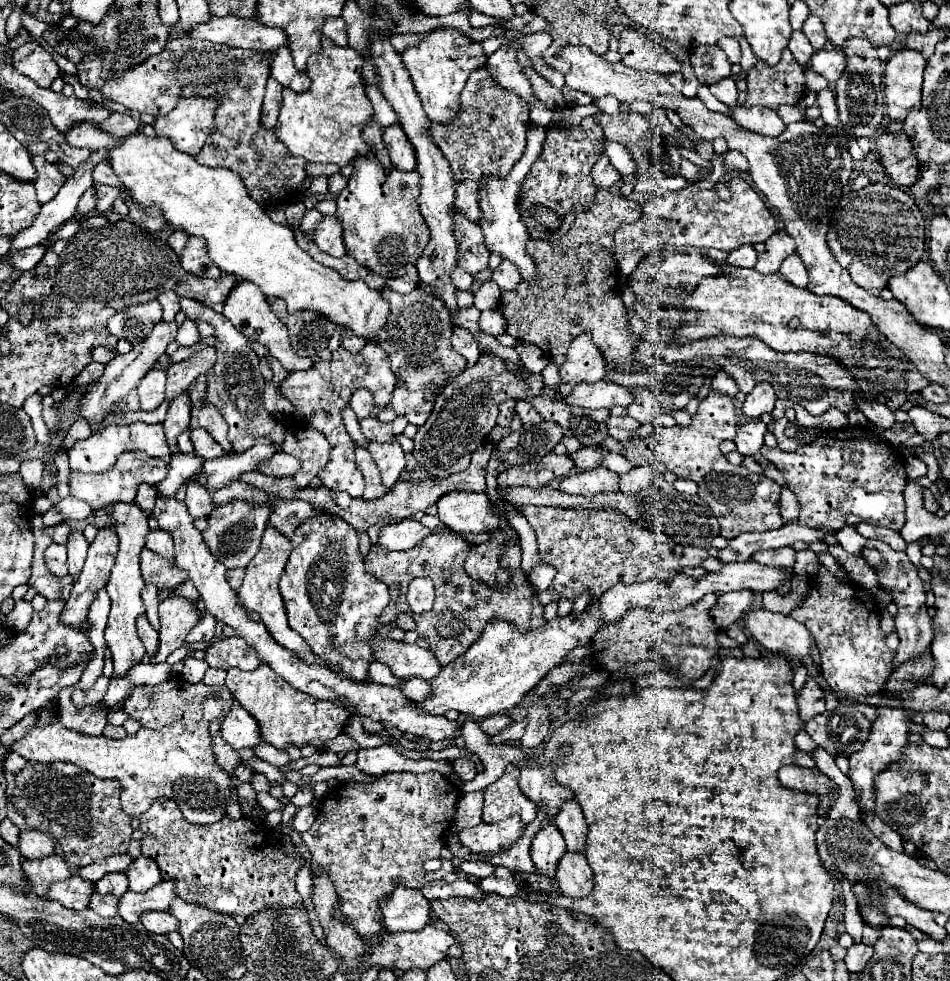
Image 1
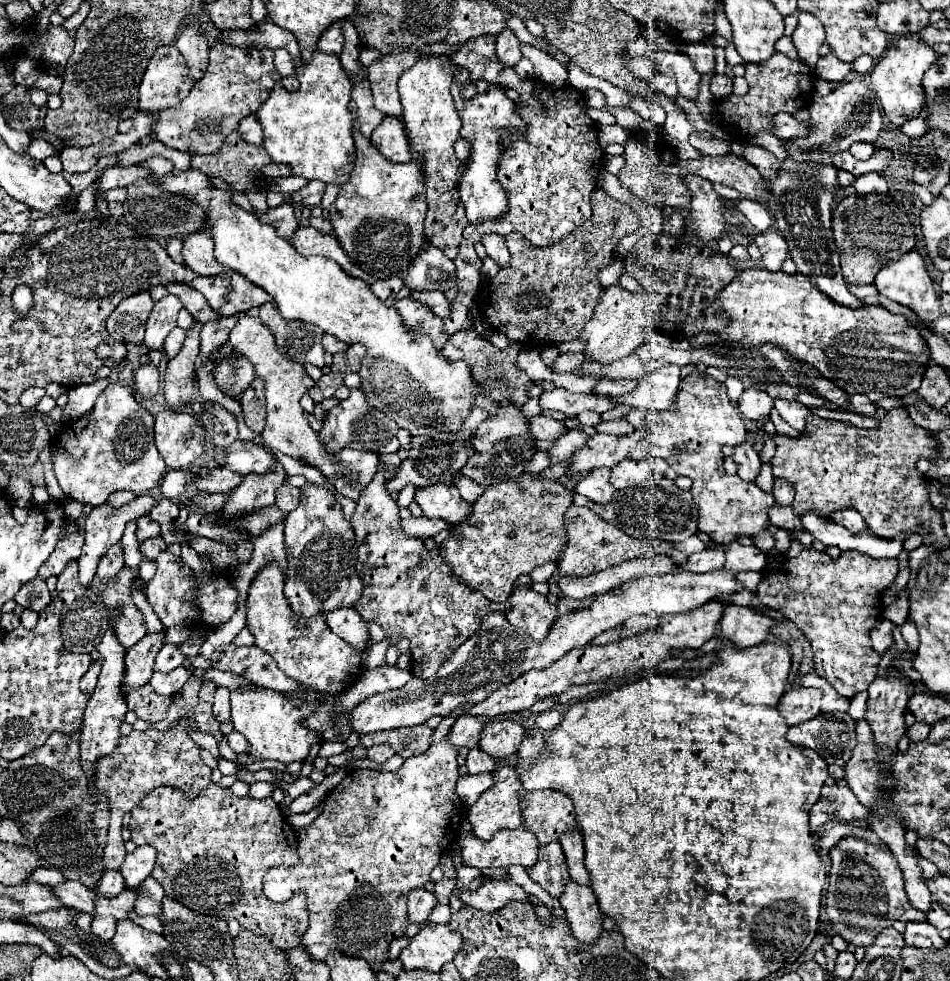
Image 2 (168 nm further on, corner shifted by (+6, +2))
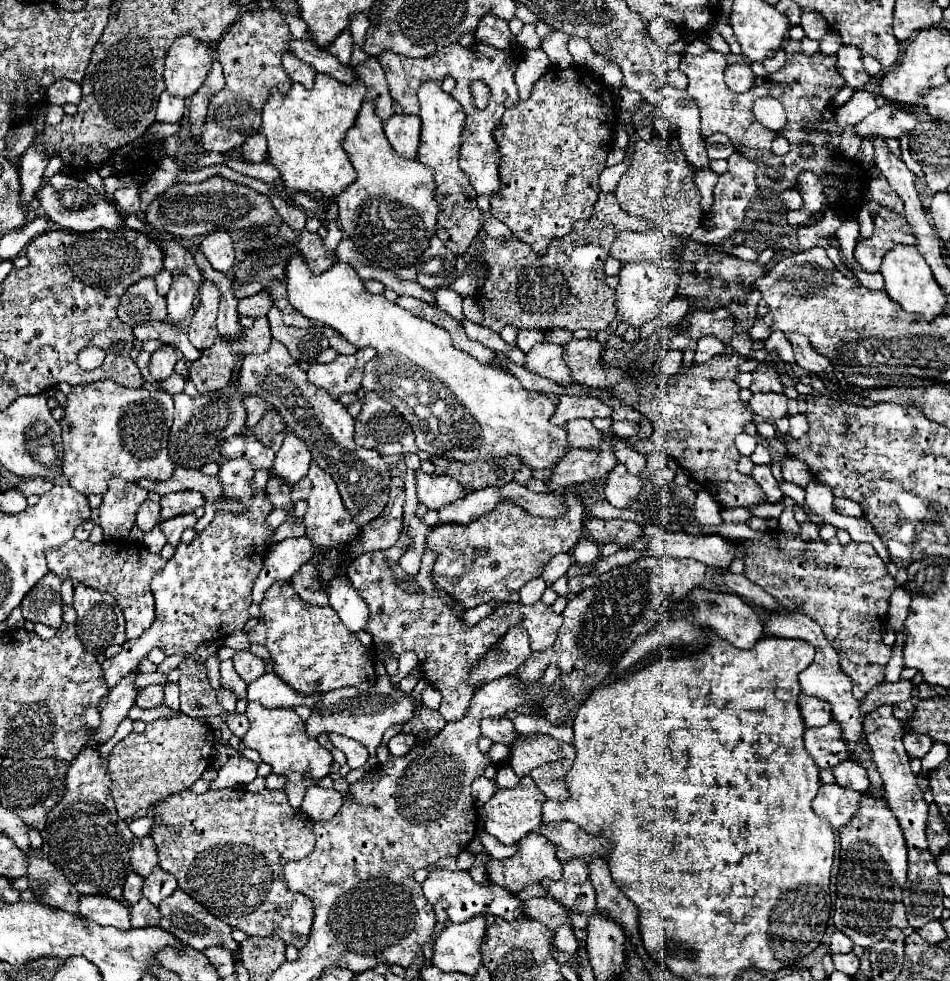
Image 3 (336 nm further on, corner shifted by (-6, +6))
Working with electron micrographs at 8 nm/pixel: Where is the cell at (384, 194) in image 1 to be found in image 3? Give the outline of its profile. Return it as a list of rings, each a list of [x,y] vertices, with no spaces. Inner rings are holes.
[[[364,101],[354,127],[344,135],[342,141],[344,151],[348,153],[358,177],[352,185],[348,185],[338,197],[338,223],[340,229],[346,233],[350,241],[354,241],[356,249],[372,263],[384,269],[400,269],[410,267],[416,263],[416,259],[428,249],[430,237],[436,231],[436,215],[438,215],[438,203],[434,199],[434,177],[432,169],[422,165],[418,159],[402,159],[388,143],[382,121],[376,115],[374,101]]]

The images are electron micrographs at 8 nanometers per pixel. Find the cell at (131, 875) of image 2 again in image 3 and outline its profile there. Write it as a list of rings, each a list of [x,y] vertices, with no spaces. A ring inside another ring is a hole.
[[[150,835],[136,837],[130,845],[130,865],[142,877],[148,877],[148,873],[158,865],[156,843]]]

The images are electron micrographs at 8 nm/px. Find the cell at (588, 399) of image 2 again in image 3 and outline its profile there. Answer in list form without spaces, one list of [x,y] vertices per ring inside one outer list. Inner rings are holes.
[[[562,395],[556,407],[556,413],[552,415],[552,423],[562,427],[572,419],[594,419],[594,417],[610,417],[610,415],[612,415],[612,409],[600,399]]]

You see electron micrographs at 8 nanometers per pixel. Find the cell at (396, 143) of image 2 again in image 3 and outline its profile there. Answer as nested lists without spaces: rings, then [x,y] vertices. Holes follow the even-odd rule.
[[[392,115],[384,123],[384,133],[398,155],[406,159],[416,159],[416,149],[420,143],[418,115]]]

